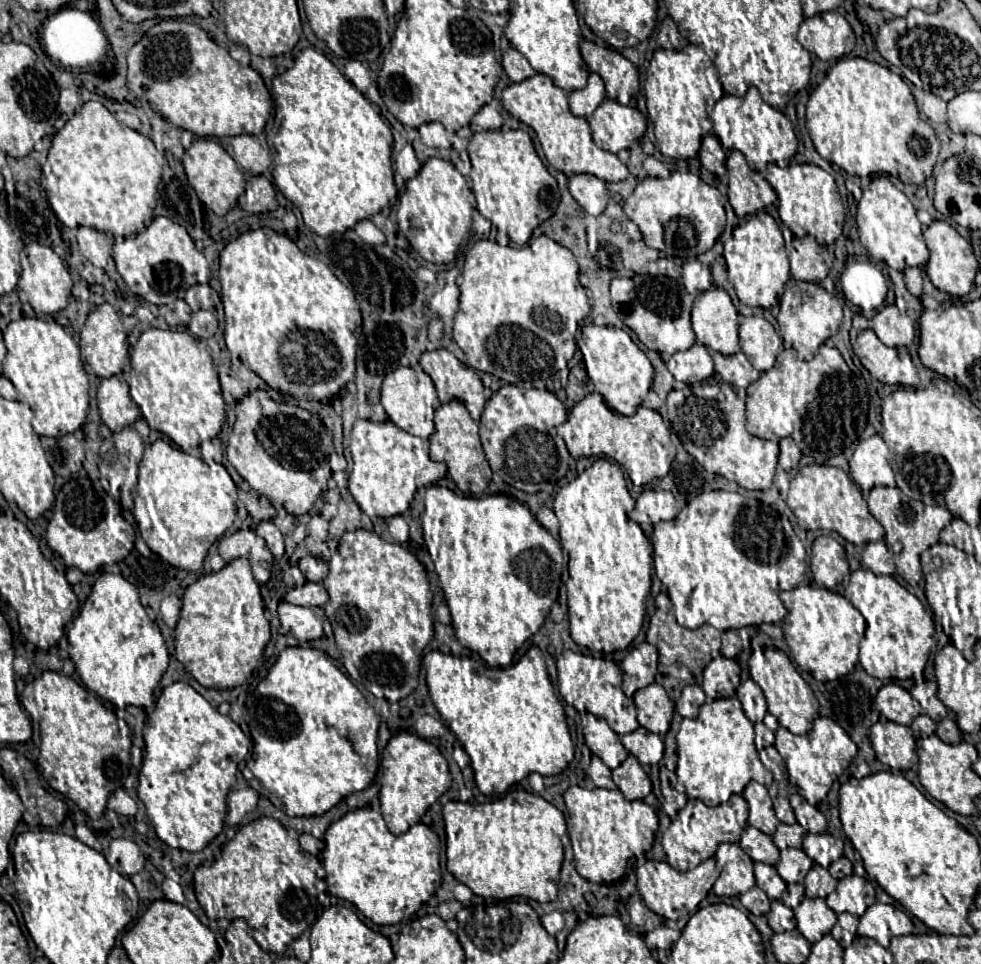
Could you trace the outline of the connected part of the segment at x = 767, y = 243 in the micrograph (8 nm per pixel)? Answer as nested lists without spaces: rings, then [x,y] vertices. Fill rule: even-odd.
[[[757,212],[743,226],[733,230],[733,244],[724,244],[723,247],[727,276],[737,298],[747,306],[759,306],[765,310],[777,306],[789,280],[789,258],[777,222],[767,212]]]

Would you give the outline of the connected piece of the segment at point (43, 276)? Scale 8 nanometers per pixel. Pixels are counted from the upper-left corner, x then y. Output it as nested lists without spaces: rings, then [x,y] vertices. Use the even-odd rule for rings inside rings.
[[[37,242],[25,246],[21,252],[21,266],[23,272],[19,276],[19,290],[25,294],[27,302],[33,306],[37,314],[55,314],[67,306],[71,286],[73,286],[71,274],[51,248],[41,246]]]

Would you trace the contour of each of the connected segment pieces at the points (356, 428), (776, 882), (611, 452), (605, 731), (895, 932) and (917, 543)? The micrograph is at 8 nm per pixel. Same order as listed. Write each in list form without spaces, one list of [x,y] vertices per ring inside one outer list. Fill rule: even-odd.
[[[357,420],[353,424],[351,444],[353,470],[349,474],[349,490],[367,516],[389,518],[407,512],[419,486],[428,486],[441,480],[447,474],[443,462],[433,462],[429,458],[429,441],[413,436],[393,422],[371,422]]]
[[[755,862],[755,880],[757,880],[757,886],[761,890],[765,890],[765,894],[771,900],[781,898],[781,894],[787,888],[785,880],[777,874],[775,866],[769,866],[769,864],[763,864],[763,862]]]
[[[599,392],[587,394],[571,408],[567,422],[557,426],[557,436],[565,440],[567,450],[573,458],[605,456],[615,460],[629,474],[635,486],[643,486],[655,478],[667,476],[671,462],[675,460],[675,450],[669,440],[669,428],[665,426],[659,412],[639,406],[633,416],[621,416],[605,404]]]
[[[585,714],[581,718],[581,724],[583,724],[585,744],[611,770],[617,768],[629,756],[625,746],[621,746],[619,736],[609,728],[609,724],[603,718],[597,718],[593,714]]]
[[[876,902],[859,918],[859,936],[867,936],[877,940],[883,948],[889,948],[891,938],[908,935],[913,932],[913,922],[904,912],[891,906]],[[897,916],[897,918],[895,918]]]
[[[885,486],[873,488],[867,502],[869,502],[869,512],[885,528],[885,544],[893,552],[897,574],[911,586],[919,584],[923,578],[923,572],[919,566],[919,554],[939,542],[939,532],[953,520],[953,516],[949,514],[949,510],[941,506],[925,506],[923,502],[907,498],[901,490],[885,488]]]

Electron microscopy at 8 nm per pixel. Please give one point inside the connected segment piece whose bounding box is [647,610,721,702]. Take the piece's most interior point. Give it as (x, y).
(683, 653)

